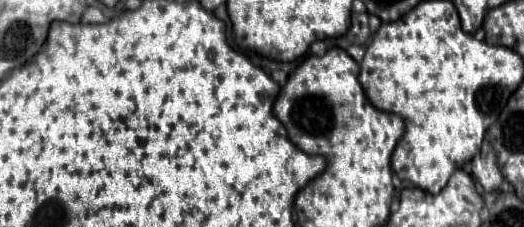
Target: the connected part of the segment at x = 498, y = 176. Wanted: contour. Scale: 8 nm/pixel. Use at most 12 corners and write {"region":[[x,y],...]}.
{"region":[[486,140],[472,174],[486,192],[498,190],[502,172]]}

